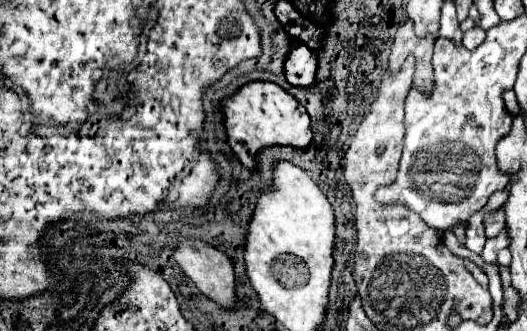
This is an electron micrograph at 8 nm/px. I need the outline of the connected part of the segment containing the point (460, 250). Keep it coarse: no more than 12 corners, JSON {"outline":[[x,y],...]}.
{"outline":[[453,232],[443,236],[443,242],[457,256],[471,256]]}

